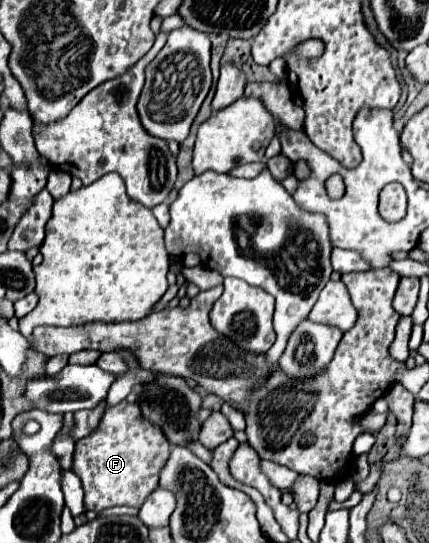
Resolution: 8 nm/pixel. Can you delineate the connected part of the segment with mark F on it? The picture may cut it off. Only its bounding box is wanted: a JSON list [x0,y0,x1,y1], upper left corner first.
[73,400,171,512]

